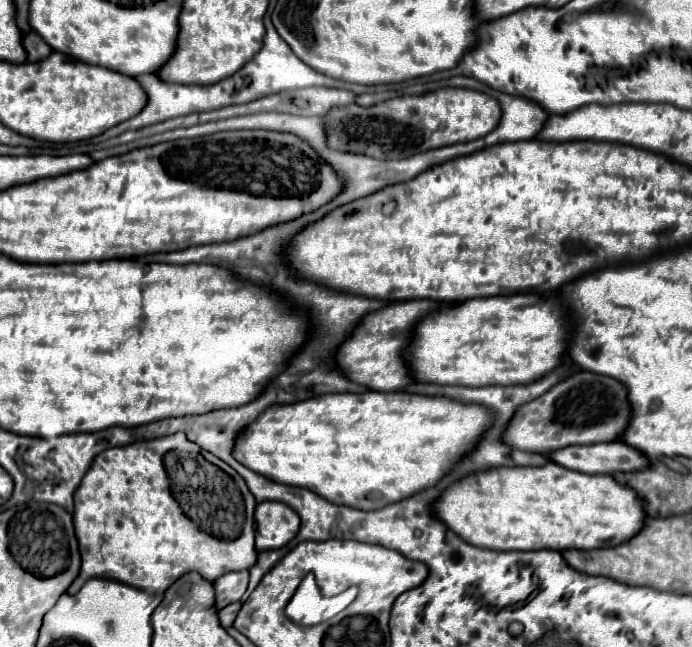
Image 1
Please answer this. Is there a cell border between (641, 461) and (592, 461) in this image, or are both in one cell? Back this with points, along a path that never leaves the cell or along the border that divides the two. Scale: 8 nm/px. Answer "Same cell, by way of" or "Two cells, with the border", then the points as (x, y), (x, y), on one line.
Same cell, by way of (595, 463)

